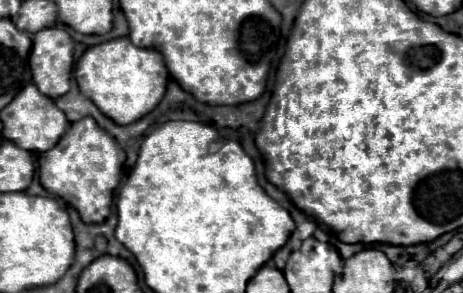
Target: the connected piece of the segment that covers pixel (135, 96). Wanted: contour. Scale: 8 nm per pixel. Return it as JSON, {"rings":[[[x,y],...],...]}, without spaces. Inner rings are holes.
{"rings":[[[128,38],[108,40],[88,48],[78,60],[74,76],[80,92],[90,98],[104,116],[112,118],[120,126],[132,124],[152,112],[160,104],[170,78],[158,50],[138,48]]]}

